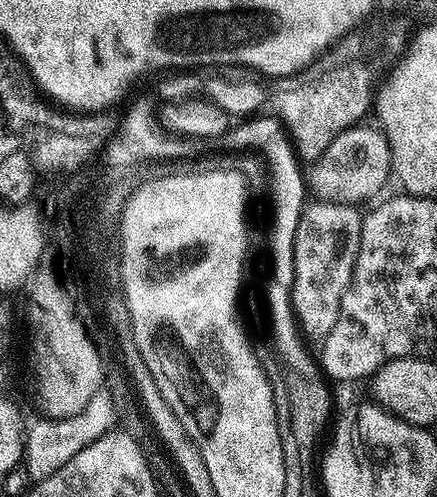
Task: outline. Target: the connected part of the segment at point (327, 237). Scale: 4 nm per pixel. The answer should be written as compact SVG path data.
M319 199L313 202L305 204L294 233L291 300L301 334L308 339L323 339L342 316L342 295L346 295L352 282L364 219L355 205Z

